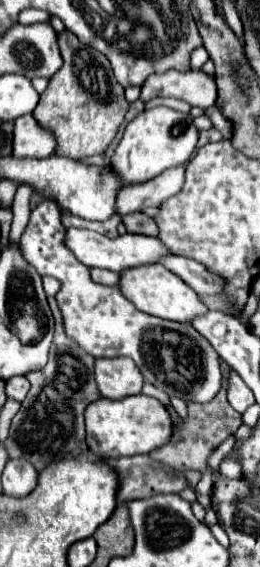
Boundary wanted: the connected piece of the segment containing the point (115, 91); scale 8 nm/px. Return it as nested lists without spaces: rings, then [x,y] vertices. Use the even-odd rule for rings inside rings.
[[[64,30],[58,34],[58,42],[64,64],[50,78],[50,84],[40,94],[40,102],[32,114],[38,122],[42,122],[44,128],[54,130],[58,140],[58,156],[80,160],[86,156],[102,154],[116,136],[116,130],[128,110],[124,86],[116,82],[108,58],[92,46],[82,46],[76,34]]]

